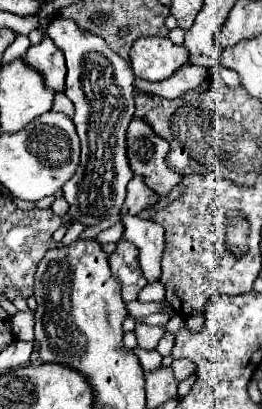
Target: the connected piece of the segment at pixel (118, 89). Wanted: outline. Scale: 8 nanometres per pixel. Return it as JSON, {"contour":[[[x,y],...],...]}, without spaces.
{"contour":[[[54,18],[46,32],[66,56],[68,76],[64,92],[76,106],[72,120],[82,144],[78,170],[62,186],[64,198],[70,204],[66,216],[84,226],[100,224],[108,214],[120,212],[126,184],[134,176],[126,158],[126,128],[134,116],[134,72],[122,56],[108,48],[104,38],[82,30],[72,18]]]}

